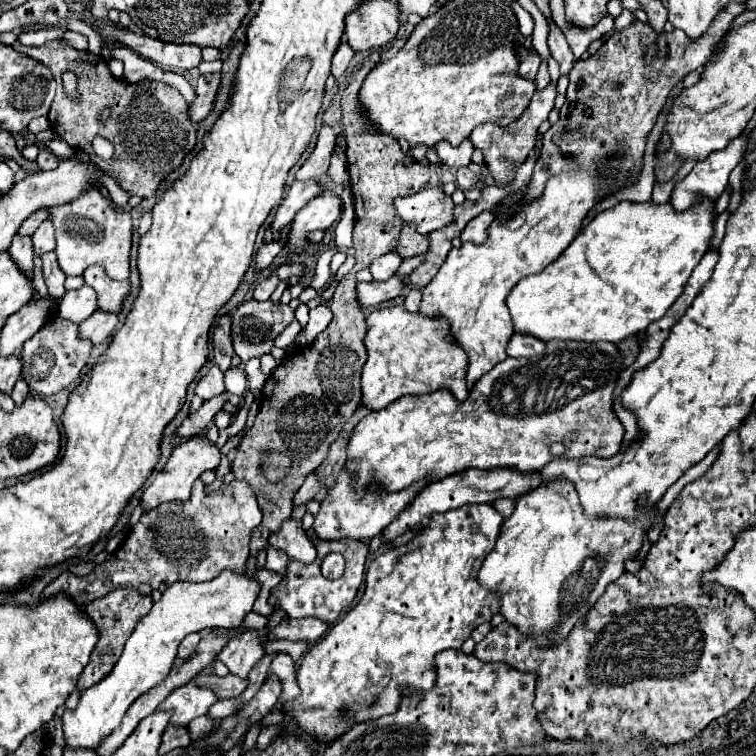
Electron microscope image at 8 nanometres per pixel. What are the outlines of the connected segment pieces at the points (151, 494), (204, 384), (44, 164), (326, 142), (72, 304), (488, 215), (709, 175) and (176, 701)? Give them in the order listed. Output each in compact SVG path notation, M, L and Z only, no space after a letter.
M195 435L195 437L189 437L189 439L181 441L181 443L173 449L173 453L171 453L171 457L169 457L165 469L159 471L157 477L155 477L155 481L143 491L143 497L141 497L143 509L145 509L145 511L155 509L157 505L161 505L161 503L165 503L165 501L177 501L177 499L179 499L179 501L187 501L189 495L191 495L191 485L193 485L193 481L195 481L201 473L205 473L207 469L217 469L219 459L221 459L221 451L219 451L205 435Z
M213 365L213 367L207 371L207 375L199 379L199 383L197 383L197 387L195 387L195 393L197 393L201 399L211 399L211 397L215 397L215 395L219 395L219 393L223 393L223 391L225 391L223 371L221 371L217 365Z
M41 149L37 155L37 163L41 169L55 169L59 165L59 161L61 159L57 155L53 155L49 149Z
M323 125L317 145L311 153L311 157L305 161L305 165L297 171L295 179L307 181L307 179L317 179L323 183L327 179L327 169L329 169L329 157L335 149L335 129L331 125Z
M83 285L77 291L67 291L59 301L59 317L75 323L81 323L87 317L91 317L95 309L97 309L97 293L89 285Z
M483 211L479 217L475 217L475 221L471 221L463 233L461 233L461 241L475 241L475 243L483 243L487 239L487 229L491 225L491 221L495 219L493 211Z
M747 135L735 137L727 149L711 153L711 157L699 161L693 171L673 189L671 205L677 211L685 211L687 207L695 205L701 197L719 199L725 191L731 171L741 163L747 151Z
M193 679L185 683L183 687L175 689L163 705L159 705L159 711L171 711L173 709L173 719L171 723L175 725L187 725L191 719L199 715L207 715L209 707L217 701L217 695L207 689L199 687L199 683Z

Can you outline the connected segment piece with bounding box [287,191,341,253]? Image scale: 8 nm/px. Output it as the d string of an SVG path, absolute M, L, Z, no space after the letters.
M321 193L319 197L311 199L293 221L293 227L289 231L287 249L293 253L305 253L307 235L315 229L329 229L335 221L341 217L341 199L335 193Z

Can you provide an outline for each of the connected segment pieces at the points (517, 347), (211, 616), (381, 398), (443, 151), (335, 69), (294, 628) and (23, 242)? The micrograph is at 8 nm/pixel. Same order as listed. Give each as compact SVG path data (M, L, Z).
M513 333L513 337L509 339L507 345L507 355L509 357L533 357L543 353L545 343L533 335L525 335L525 333Z
M225 569L219 577L207 583L173 583L167 587L153 609L139 619L135 631L125 643L123 655L119 657L113 671L97 685L89 687L81 693L81 701L75 711L65 709L63 713L63 733L69 747L87 747L95 749L103 737L107 737L123 719L129 705L155 687L167 673L175 661L177 645L189 633L197 633L211 627L235 629L241 625L245 615L253 609L253 603L259 595L259 581L249 579L245 573L235 573Z
M403 305L375 309L367 317L367 363L363 365L361 373L361 387L363 387L363 405L369 409L383 409L395 399L403 395L425 395L433 393L435 389L449 389L457 401L465 401L469 395L465 375L467 375L467 355L455 341L449 331L449 323L443 317L427 317L421 313L409 313Z
M465 139L459 147L453 147L447 141L439 141L435 145L439 159L451 167L451 169L459 169L459 167L467 167L471 163L471 153L473 153L473 143L469 139Z
M341 43L341 45L337 47L337 51L335 51L335 55L333 55L333 63L331 63L331 75L333 75L335 79L341 77L341 75L347 71L349 61L353 59L353 55L355 55L355 51L353 51L347 43Z
M307 617L307 619L301 619L301 621L287 619L279 627L271 629L269 639L289 639L289 641L315 643L325 635L327 629L329 629L329 625L321 619L317 619L317 617Z
M17 233L13 237L9 253L11 253L13 261L19 265L19 269L23 269L23 273L33 277L33 241L31 241L31 237L23 237Z

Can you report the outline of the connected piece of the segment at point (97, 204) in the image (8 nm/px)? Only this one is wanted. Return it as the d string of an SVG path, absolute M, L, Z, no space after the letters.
M97 189L83 193L83 197L77 197L71 203L51 207L49 219L55 225L55 237L57 237L55 253L65 275L81 275L89 265L99 263L113 279L117 281L129 279L131 275L129 253L133 235L131 215L113 211L109 201Z

